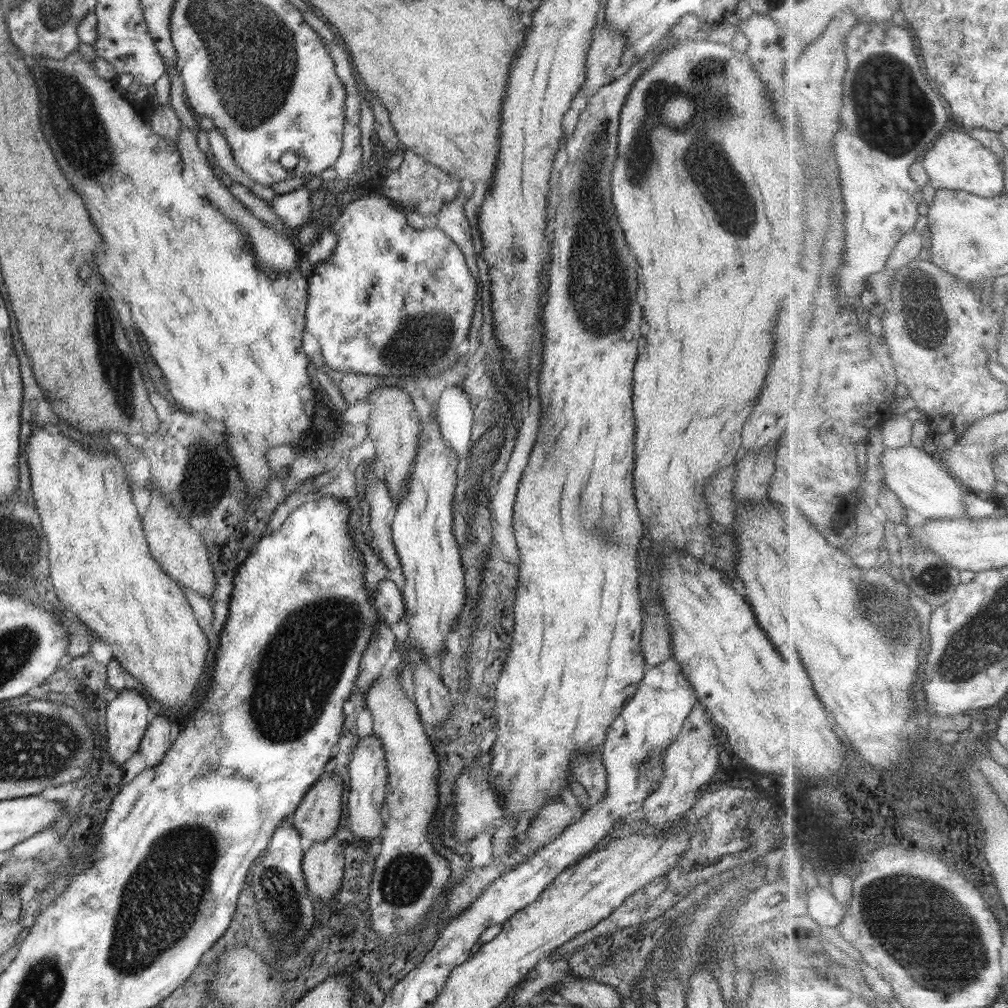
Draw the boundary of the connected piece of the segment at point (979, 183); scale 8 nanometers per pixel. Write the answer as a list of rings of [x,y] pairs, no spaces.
[[[966,130],[944,134],[926,153],[925,169],[931,178],[931,185],[937,190],[964,190],[989,199],[1006,192],[1006,172],[1000,157],[983,142]]]

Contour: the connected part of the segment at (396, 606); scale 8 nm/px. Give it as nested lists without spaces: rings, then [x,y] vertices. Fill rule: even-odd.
[[[389,578],[381,580],[381,583],[376,585],[370,595],[382,621],[392,625],[401,620],[406,605],[403,592],[399,590],[395,582],[392,582]]]

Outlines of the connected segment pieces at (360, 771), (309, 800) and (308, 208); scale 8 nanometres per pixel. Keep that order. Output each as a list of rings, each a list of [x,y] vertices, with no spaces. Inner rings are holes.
[[[372,733],[360,738],[354,747],[349,765],[349,793],[346,804],[349,811],[349,827],[364,842],[371,838],[380,838],[385,823],[380,817],[380,810],[384,804],[384,790],[387,789],[388,765],[385,757],[383,742]]]
[[[330,773],[304,794],[291,816],[294,826],[310,843],[326,840],[337,831],[343,803],[342,780]]]
[[[304,185],[293,192],[280,194],[272,200],[268,200],[268,205],[276,216],[282,218],[285,227],[292,229],[302,227],[311,221],[313,211],[311,191]]]

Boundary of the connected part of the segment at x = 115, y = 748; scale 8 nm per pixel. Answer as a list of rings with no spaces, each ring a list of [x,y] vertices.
[[[121,690],[106,708],[105,727],[112,762],[120,767],[139,747],[152,717],[152,705],[137,690]]]

